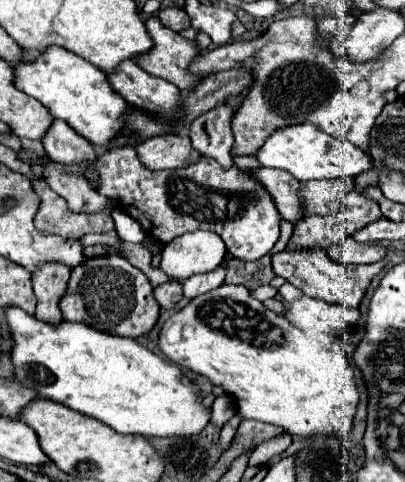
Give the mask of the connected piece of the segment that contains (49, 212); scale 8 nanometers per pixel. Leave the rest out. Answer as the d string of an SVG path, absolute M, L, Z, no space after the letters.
M34 181L34 191L42 197L40 211L36 213L36 229L64 235L64 237L82 237L86 233L106 233L114 229L112 217L104 213L74 213L68 209L66 199L56 195L46 181Z

